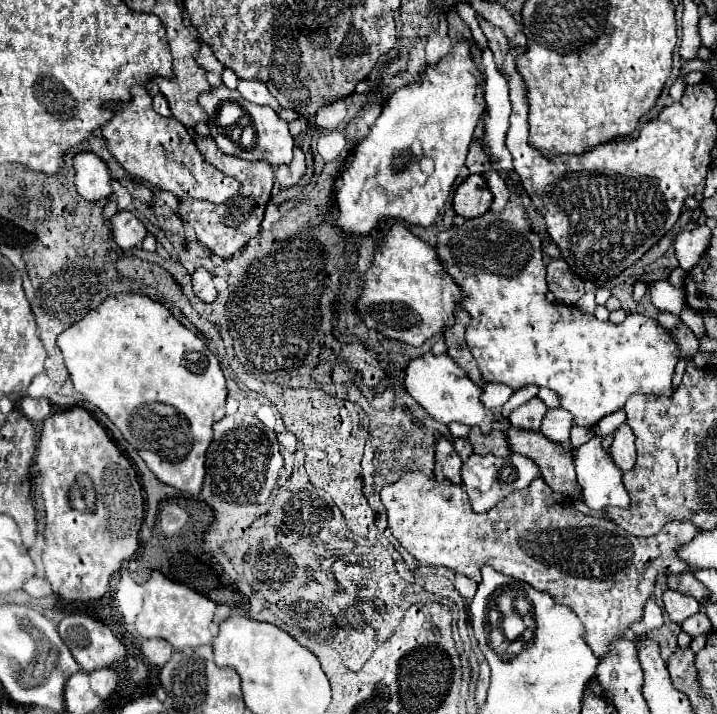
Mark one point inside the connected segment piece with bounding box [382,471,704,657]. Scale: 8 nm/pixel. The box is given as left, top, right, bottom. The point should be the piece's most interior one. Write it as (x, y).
(605, 575)

